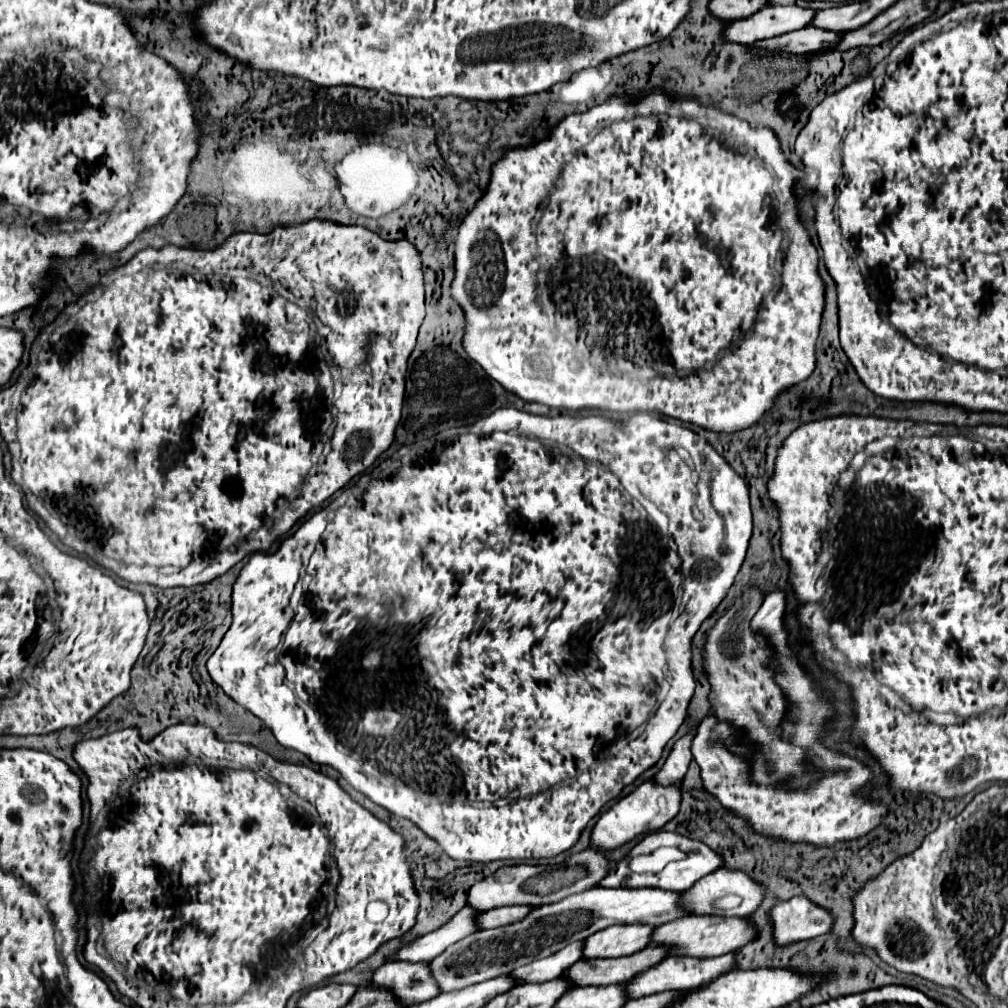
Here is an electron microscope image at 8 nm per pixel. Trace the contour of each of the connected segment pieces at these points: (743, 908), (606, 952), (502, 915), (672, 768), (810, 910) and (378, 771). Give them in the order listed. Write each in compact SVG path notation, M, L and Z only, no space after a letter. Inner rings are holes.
M720 869L712 875L706 875L704 879L700 879L692 889L688 889L684 893L684 907L688 907L690 913L694 915L726 915L726 917L744 917L748 913L754 913L764 897L766 897L768 887L756 879L752 879L748 873L740 871L740 869Z
M612 925L604 931L598 931L586 939L584 957L622 957L642 951L652 943L656 927L654 925Z
M512 905L512 907L498 907L498 909L490 909L484 915L478 915L478 923L482 929L492 929L492 927L504 927L508 923L516 923L520 919L524 919L530 911L534 911L536 907L530 905Z
M694 727L690 733L686 733L680 741L674 743L674 747L672 747L672 751L670 751L670 755L668 755L668 759L666 759L666 763L664 763L664 767L662 767L660 773L654 777L656 783L660 783L660 785L670 785L670 783L682 781L682 777L686 775L688 765L690 765L690 761L692 761L692 751L690 751L690 747L692 747L692 739L694 739L694 735L696 735L696 729L698 729L698 727Z
M806 895L780 901L770 915L774 921L774 939L780 945L824 935L836 921L830 909L812 903Z
M498 409L472 425L439 432L422 445L398 449L390 459L372 469L372 473L358 477L342 489L320 513L316 511L306 519L272 555L254 553L234 583L232 625L210 655L206 667L212 681L228 697L272 729L278 743L304 753L314 763L338 769L356 791L390 813L416 823L452 859L478 863L498 859L548 859L574 847L580 833L600 809L650 769L662 757L664 745L676 735L686 717L688 701L694 695L690 667L692 639L702 621L714 613L714 603L722 603L734 583L746 559L750 537L752 515L744 481L706 439L682 426L682 422L664 421L659 414L648 412L616 421L607 417L542 417L518 409ZM704 559L712 559L712 565L708 567ZM304 565L306 593L294 615L290 597L300 579L300 567ZM680 583L684 589L682 605L680 611L674 611ZM664 678L670 683L670 691L658 703Z

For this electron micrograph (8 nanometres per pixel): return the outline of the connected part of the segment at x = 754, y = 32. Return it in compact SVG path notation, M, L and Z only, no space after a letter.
M768 5L760 9L756 15L748 19L738 19L732 21L724 29L724 39L726 41L736 41L736 43L754 43L760 39L770 39L778 37L790 31L804 29L812 23L818 11L814 9L804 9L798 5L792 7L780 7L780 5Z

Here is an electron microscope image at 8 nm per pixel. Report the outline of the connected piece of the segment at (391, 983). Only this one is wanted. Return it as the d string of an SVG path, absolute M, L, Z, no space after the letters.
M388 961L380 971L374 971L372 985L392 989L406 1005L422 1003L440 995L440 987L426 961Z

